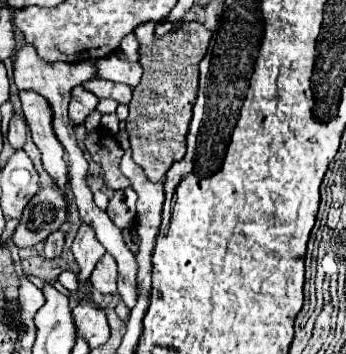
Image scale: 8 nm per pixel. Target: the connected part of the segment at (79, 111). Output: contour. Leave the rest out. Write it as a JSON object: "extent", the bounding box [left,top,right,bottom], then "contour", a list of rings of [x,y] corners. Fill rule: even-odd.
{"extent":[68,85,98,125],"contour":[[[82,85],[72,89],[72,101],[68,107],[68,115],[72,125],[84,123],[84,119],[90,115],[90,111],[94,111],[98,105],[98,97],[90,91],[86,91]]]}

